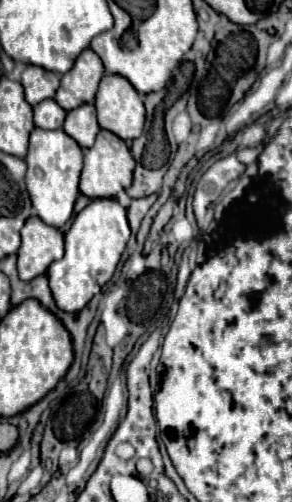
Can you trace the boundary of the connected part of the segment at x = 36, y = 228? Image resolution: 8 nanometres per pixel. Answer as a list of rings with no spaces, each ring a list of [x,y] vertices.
[[[31,216],[21,230],[21,248],[17,252],[17,268],[21,280],[33,280],[45,274],[49,264],[63,258],[63,234],[45,224],[39,216]]]

